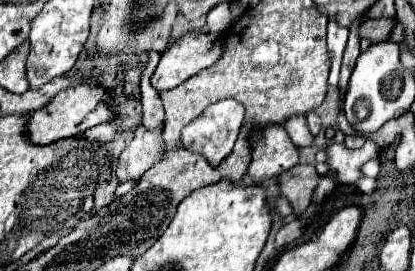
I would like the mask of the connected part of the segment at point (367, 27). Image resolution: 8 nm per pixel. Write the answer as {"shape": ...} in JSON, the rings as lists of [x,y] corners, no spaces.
{"shape":[[[380,18],[380,20],[364,20],[358,28],[360,40],[370,40],[370,44],[382,42],[390,36],[392,30],[392,18]]]}

